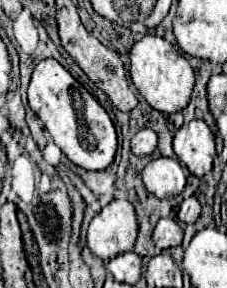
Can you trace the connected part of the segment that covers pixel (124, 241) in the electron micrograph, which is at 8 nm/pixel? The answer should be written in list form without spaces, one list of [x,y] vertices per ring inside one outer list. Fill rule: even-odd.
[[[112,199],[96,213],[88,225],[88,249],[96,259],[108,263],[112,257],[134,249],[138,237],[138,219],[134,205],[124,199]]]

